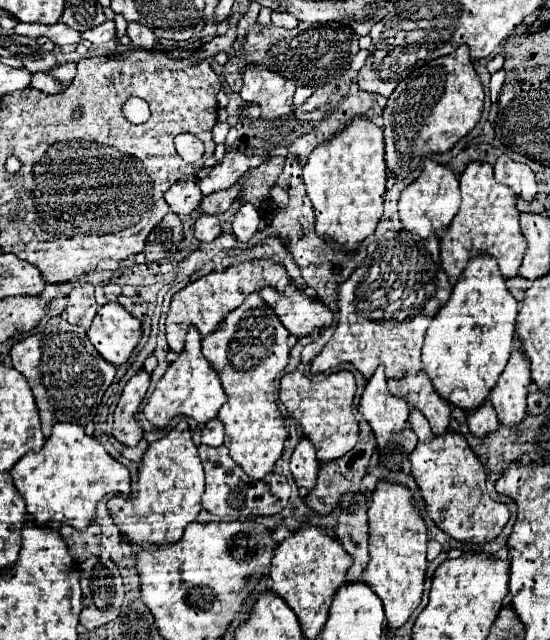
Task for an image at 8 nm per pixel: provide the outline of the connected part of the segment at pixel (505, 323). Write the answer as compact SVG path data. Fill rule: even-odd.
M488 254L472 256L454 284L450 300L432 318L424 338L424 372L442 398L464 410L474 410L488 398L510 358L516 314L518 300L506 288L496 258L488 258Z

